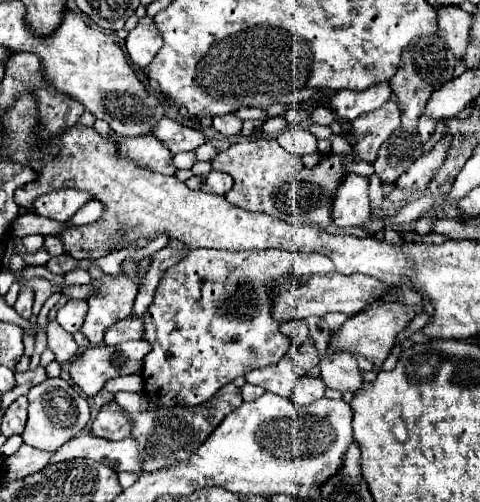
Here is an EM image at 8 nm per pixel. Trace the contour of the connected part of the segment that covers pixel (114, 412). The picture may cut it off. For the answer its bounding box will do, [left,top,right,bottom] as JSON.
[92,402,130,440]

